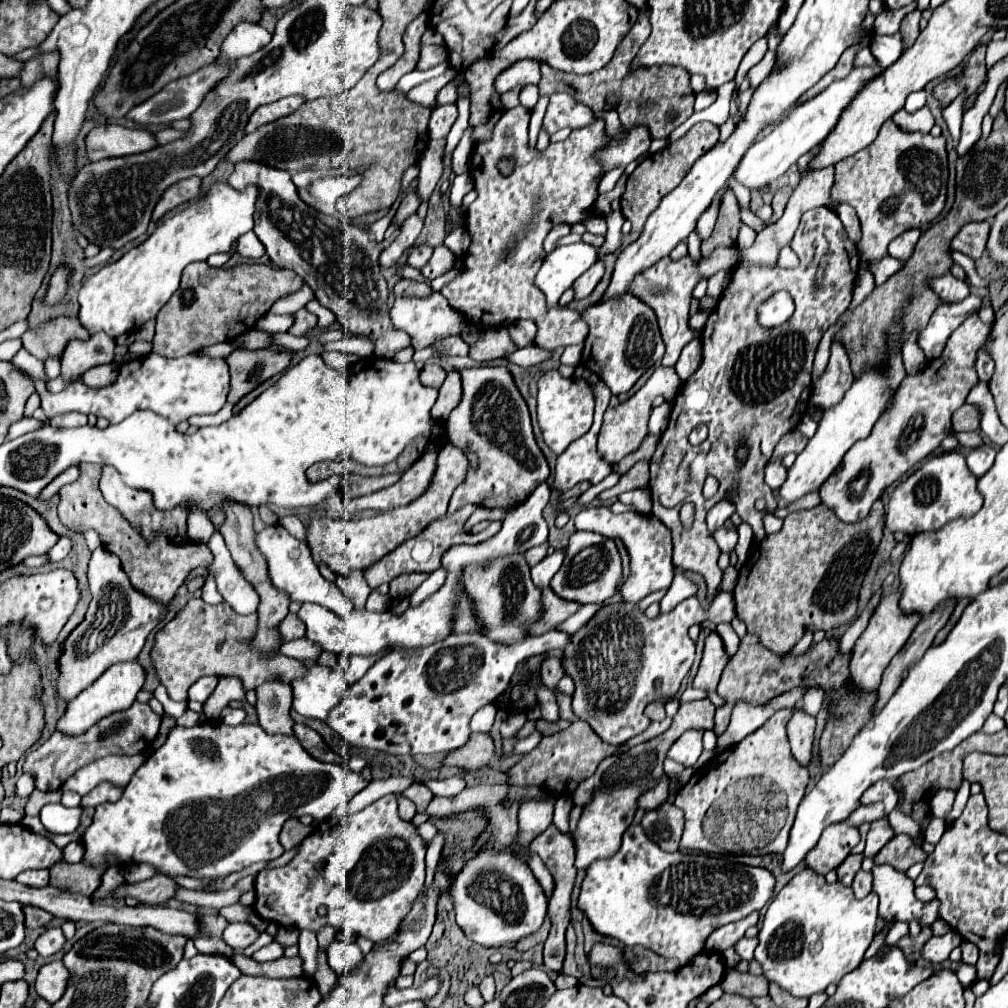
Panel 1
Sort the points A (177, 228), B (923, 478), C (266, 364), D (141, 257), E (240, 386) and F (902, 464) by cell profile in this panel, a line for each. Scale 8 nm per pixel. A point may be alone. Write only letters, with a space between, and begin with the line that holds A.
A D
B
C E
F

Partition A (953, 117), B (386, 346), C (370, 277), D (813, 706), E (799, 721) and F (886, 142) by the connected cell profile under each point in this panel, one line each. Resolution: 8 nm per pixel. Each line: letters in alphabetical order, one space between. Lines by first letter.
A
B C
D
E
F

